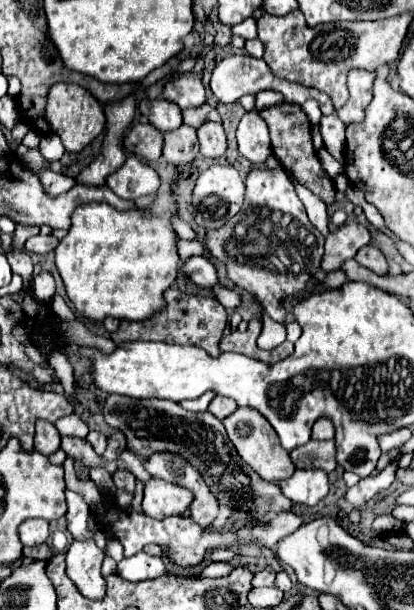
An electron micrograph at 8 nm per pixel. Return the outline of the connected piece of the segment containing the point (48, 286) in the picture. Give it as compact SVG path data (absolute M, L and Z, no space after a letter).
M42 271L42 273L38 273L38 275L34 277L32 285L34 285L34 297L38 297L40 301L50 303L52 295L54 295L54 291L56 291L56 287L54 287L54 277L52 277L48 271Z

